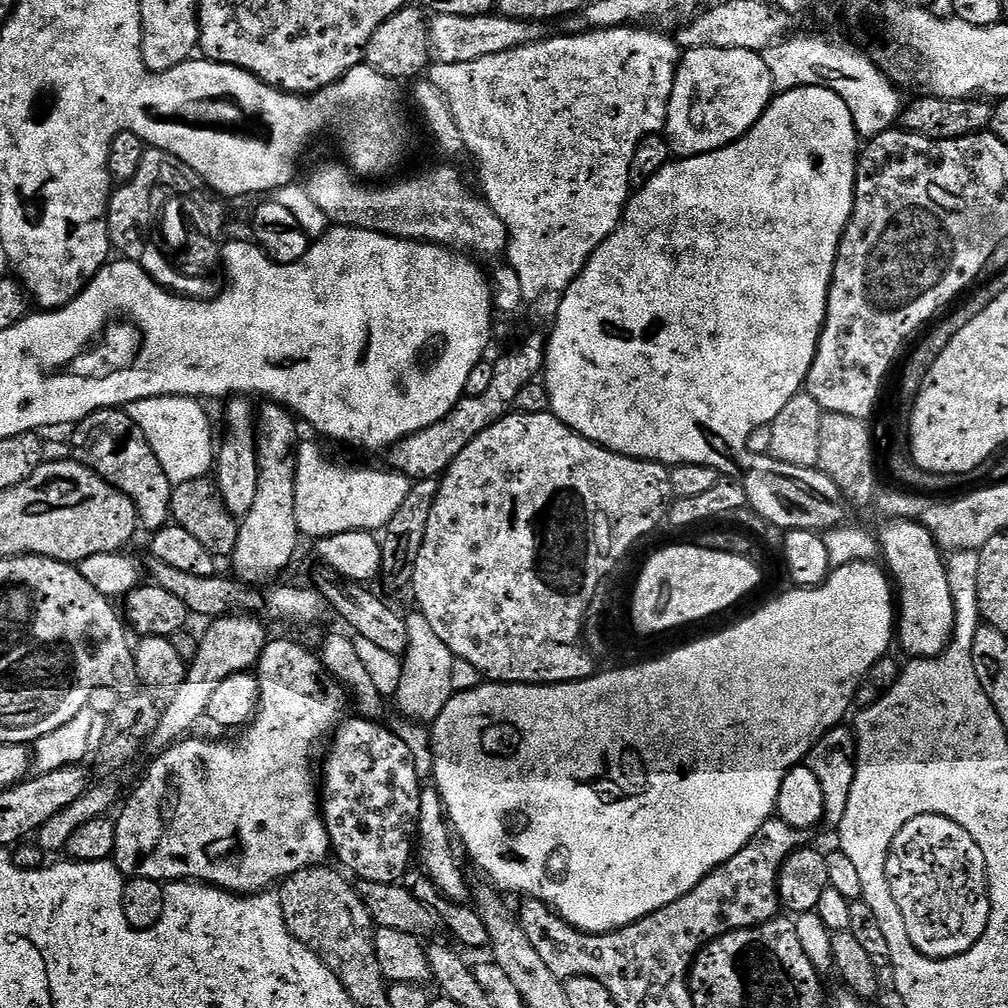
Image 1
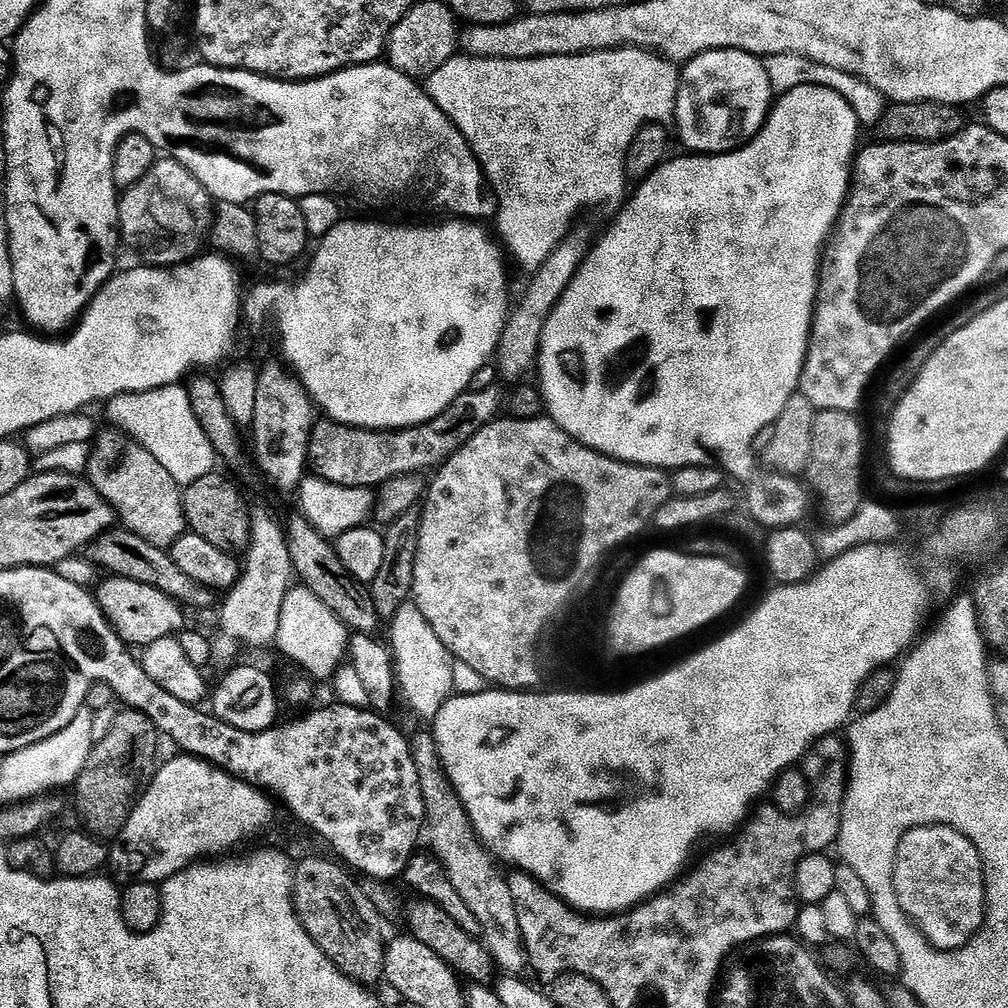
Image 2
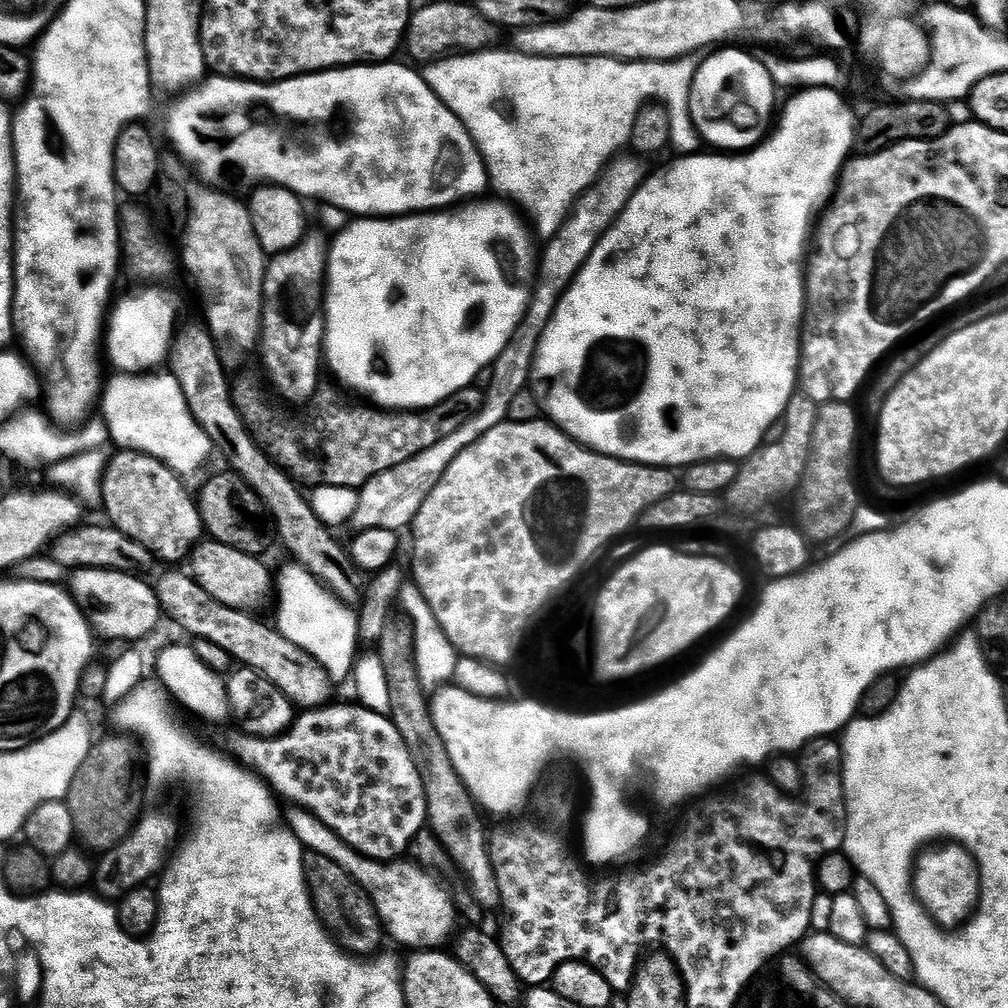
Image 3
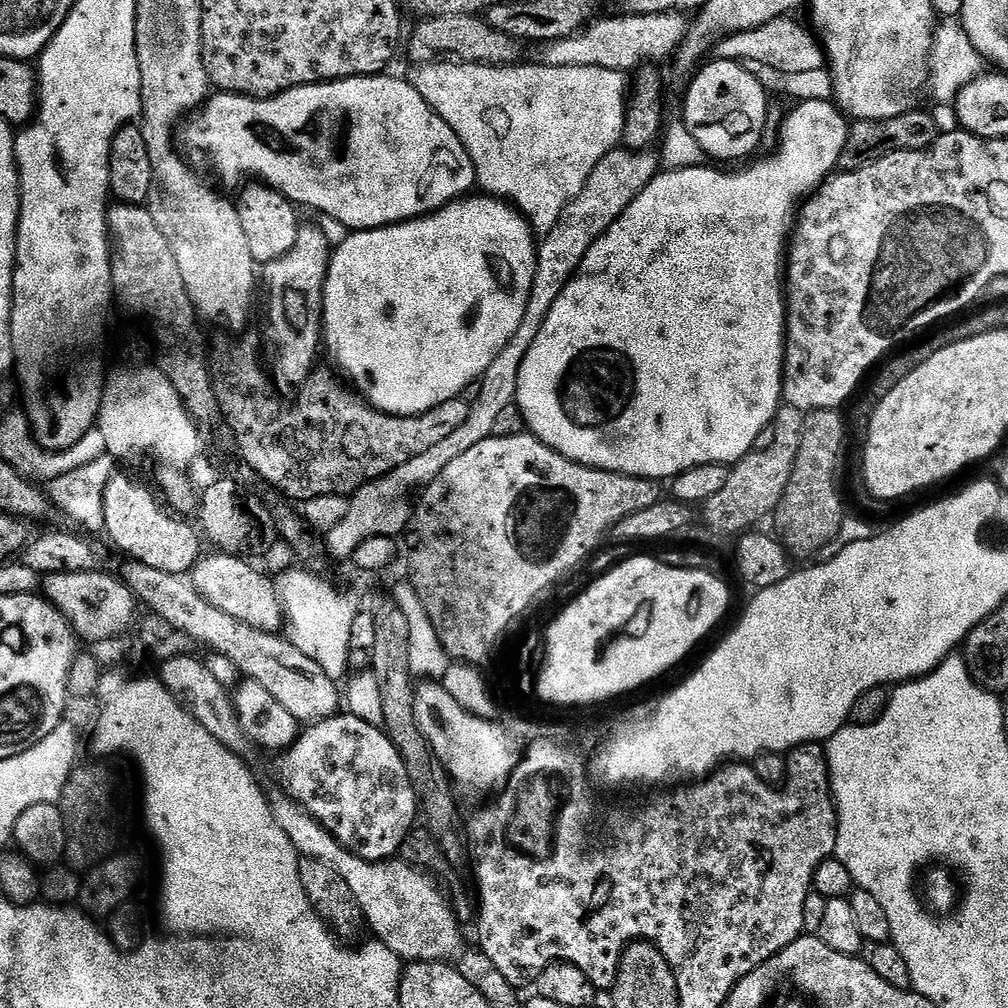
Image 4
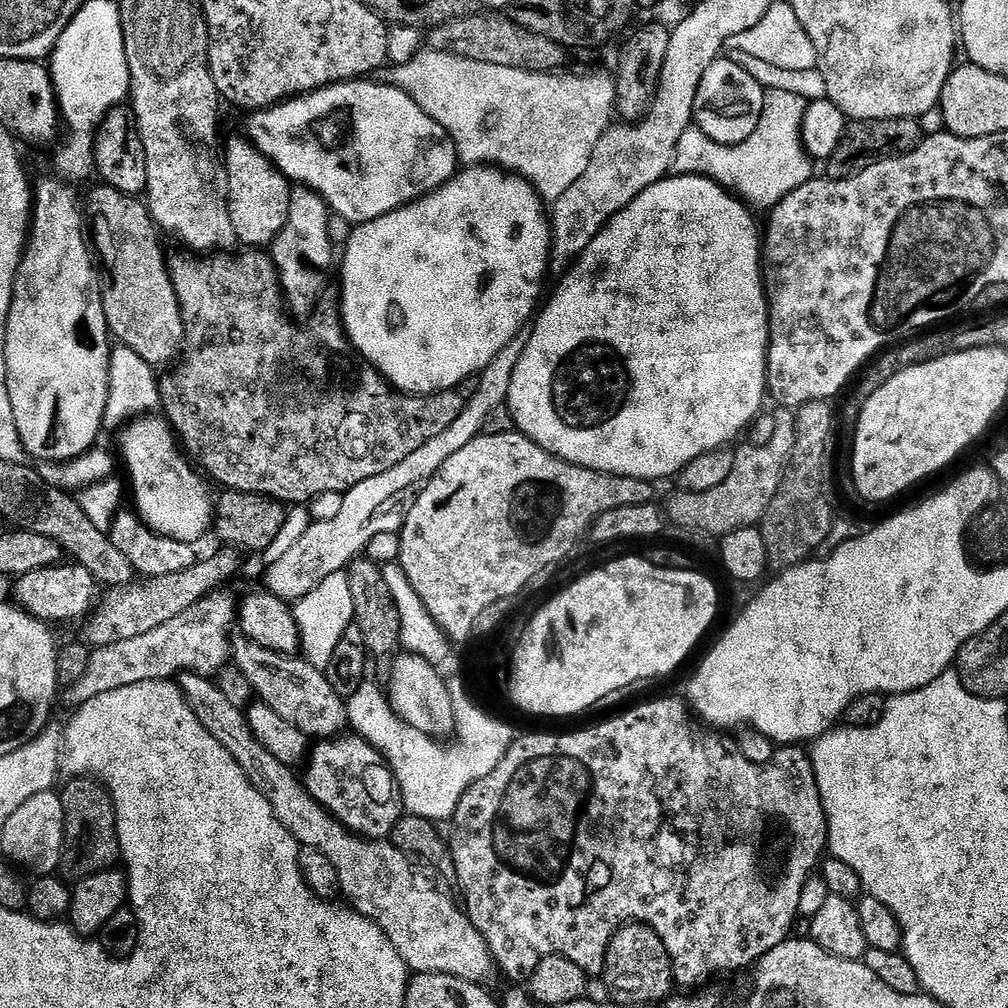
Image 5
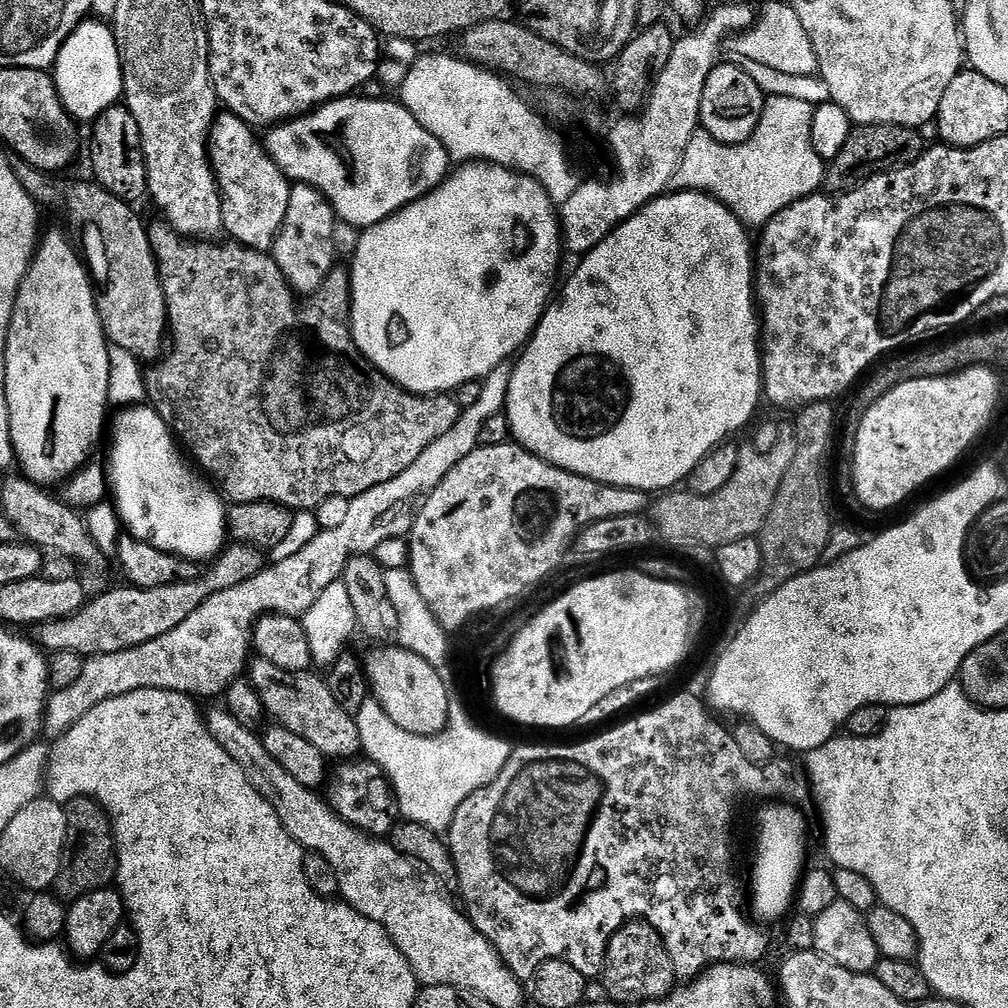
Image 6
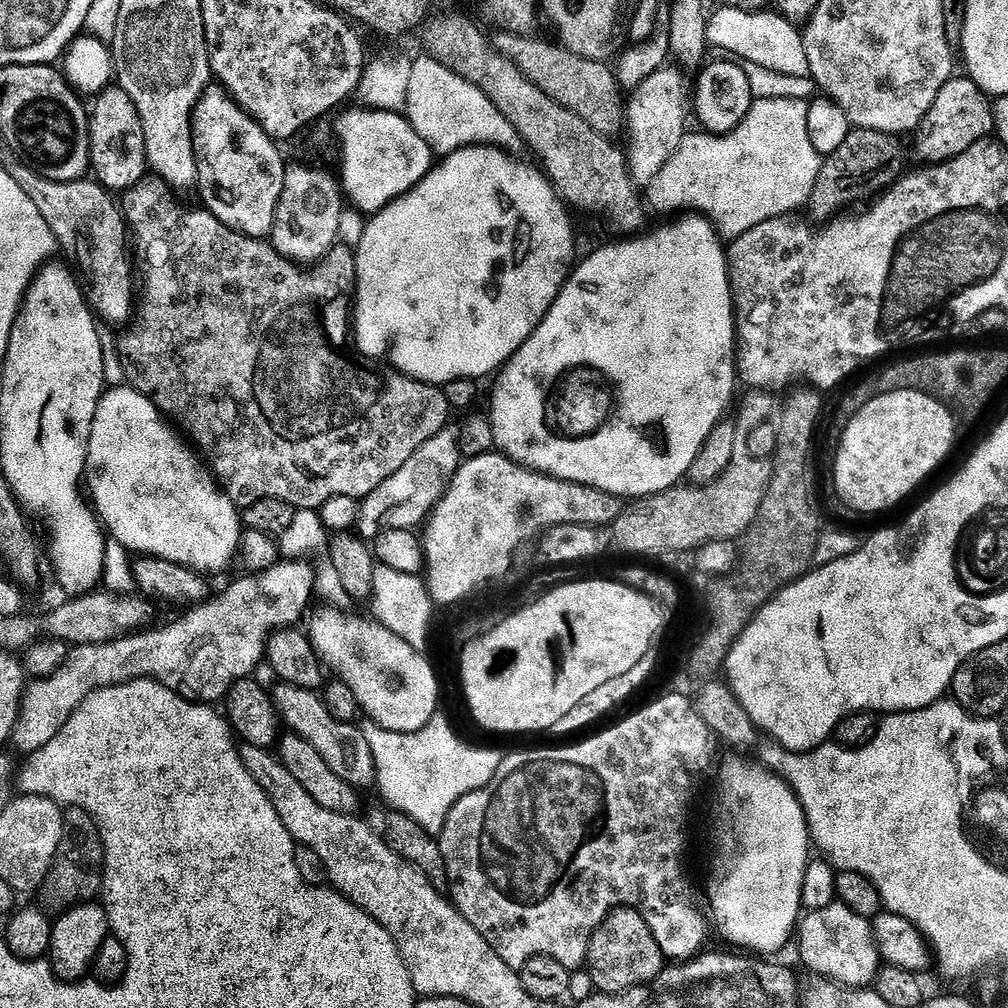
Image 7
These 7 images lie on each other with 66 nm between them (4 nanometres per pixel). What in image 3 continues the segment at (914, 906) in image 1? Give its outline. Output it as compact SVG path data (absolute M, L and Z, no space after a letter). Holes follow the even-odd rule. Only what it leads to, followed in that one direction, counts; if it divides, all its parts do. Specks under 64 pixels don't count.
M961 844L928 846L915 857L910 871L910 891L928 919L941 930L968 924L980 903L980 867Z

